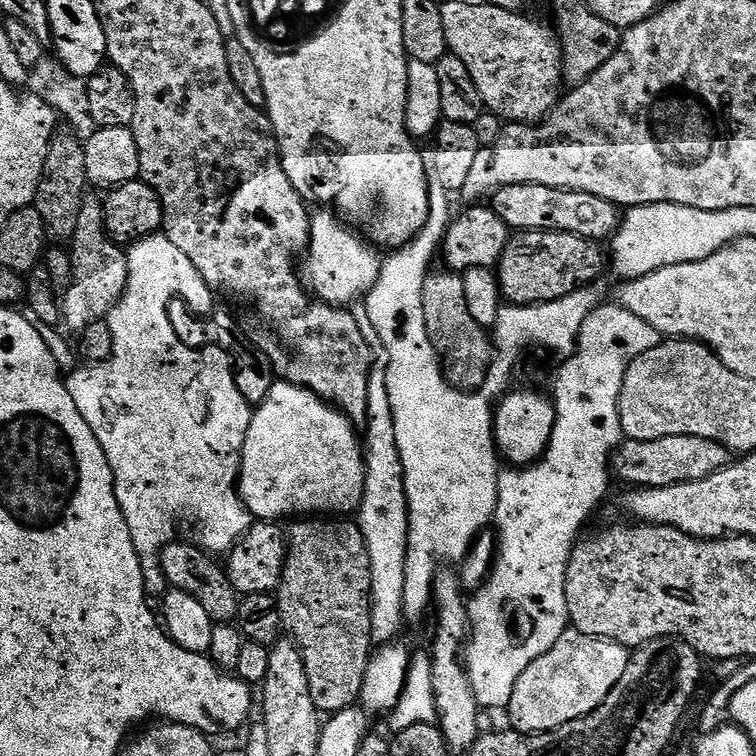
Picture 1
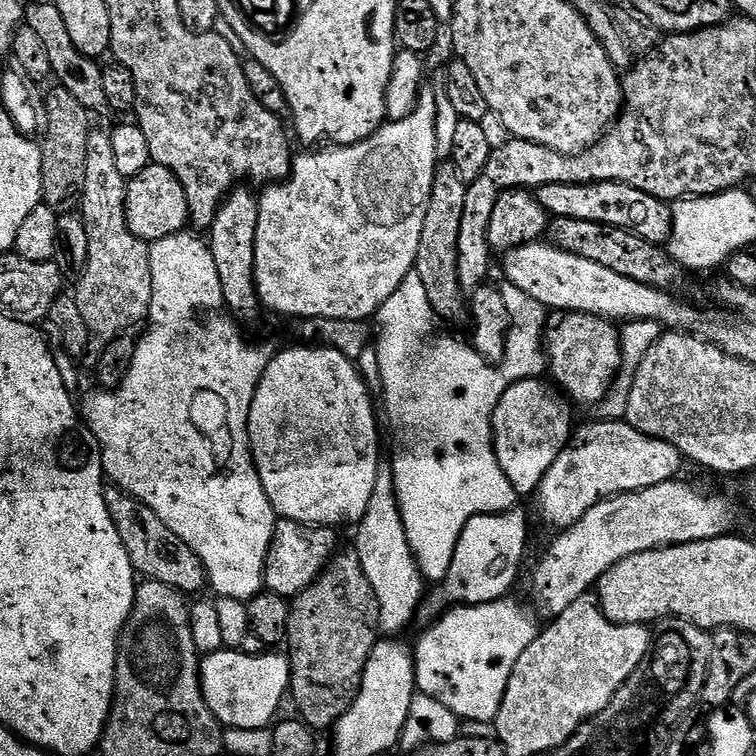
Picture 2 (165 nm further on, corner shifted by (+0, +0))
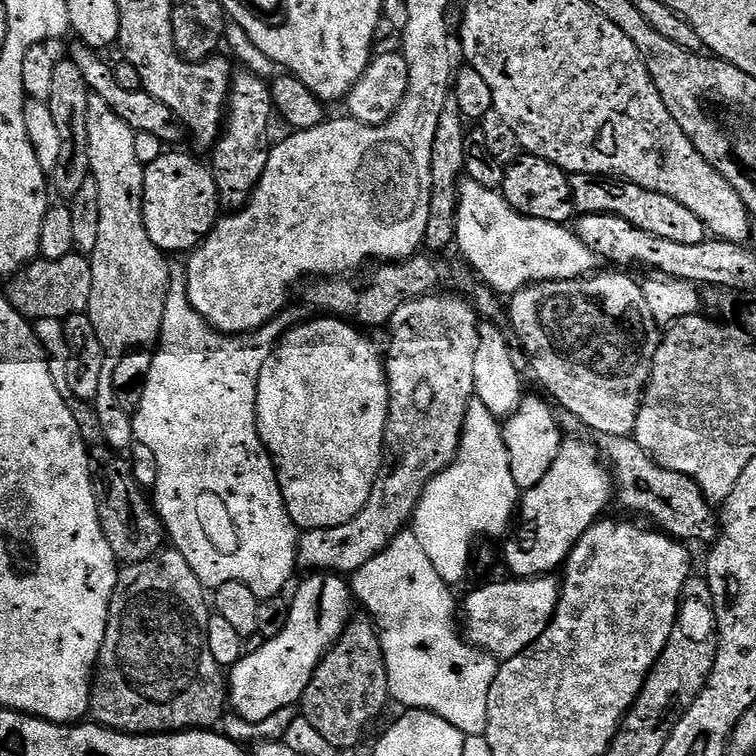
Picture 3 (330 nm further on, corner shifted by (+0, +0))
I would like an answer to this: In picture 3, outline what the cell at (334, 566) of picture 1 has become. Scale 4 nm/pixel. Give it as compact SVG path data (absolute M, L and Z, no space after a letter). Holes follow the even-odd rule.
M353 619L335 644L324 653L298 705L299 711L309 720L310 725L339 750L358 747L364 731L383 714L384 707L390 704L380 634L371 619L363 619Z

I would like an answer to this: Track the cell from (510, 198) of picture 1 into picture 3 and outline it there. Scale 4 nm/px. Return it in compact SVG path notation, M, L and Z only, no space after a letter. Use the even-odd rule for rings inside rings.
M575 174L571 177L571 181L572 200L576 204L577 213L614 214L638 226L638 230L646 230L646 234L654 234L658 238L670 238L670 242L683 242L686 246L694 246L694 242L702 242L706 238L706 229L698 214L686 210L682 202L674 202L674 198L666 194L646 190L634 182L615 176Z

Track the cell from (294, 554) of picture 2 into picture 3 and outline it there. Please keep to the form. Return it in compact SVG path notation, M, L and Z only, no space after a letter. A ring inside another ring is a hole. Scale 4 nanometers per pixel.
M429 294L427 296L417 296L409 298L405 304L398 306L398 310L392 315L390 321L390 329L392 333L388 336L388 353L383 353L384 373L388 376L388 421L384 430L384 459L380 462L380 472L376 475L374 482L374 490L370 490L370 498L366 502L366 506L362 510L358 510L358 514L354 514L354 518L350 518L350 522L346 522L342 526L334 526L333 528L310 528L299 533L297 541L296 563L302 569L309 568L307 571L312 574L351 574L359 570L362 566L366 566L366 562L370 562L370 558L374 558L388 543L395 540L396 536L405 531L409 527L412 515L416 512L419 499L422 498L423 491L426 490L427 484L435 478L440 472L451 467L452 460L456 456L459 449L460 435L463 432L463 420L466 418L467 408L476 395L476 387L474 386L474 354L478 350L478 338L480 337L481 317L478 315L475 307L463 295L460 294L444 294L448 296L440 296L441 294Z

